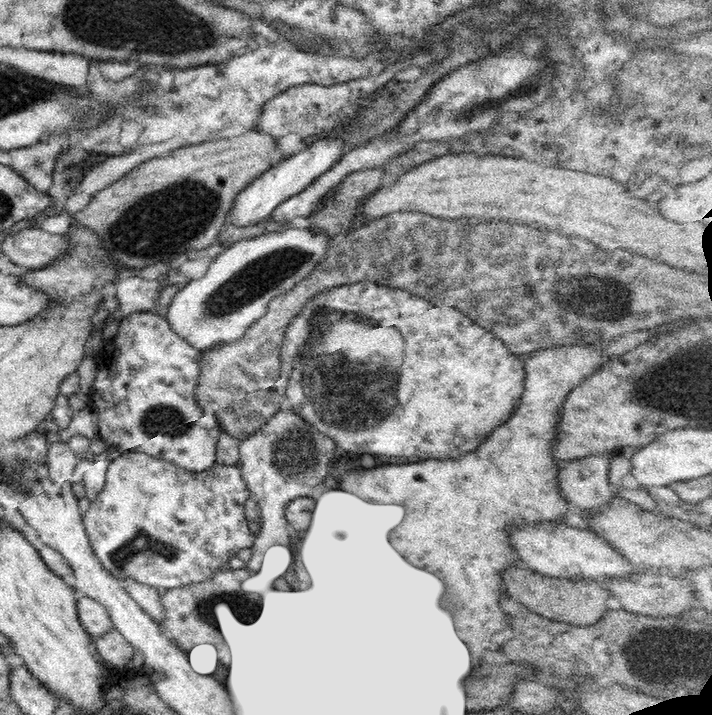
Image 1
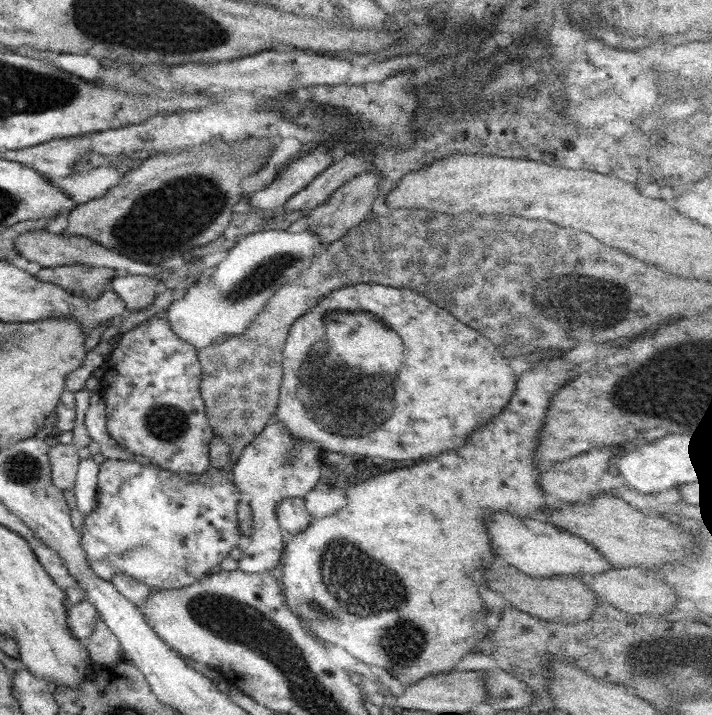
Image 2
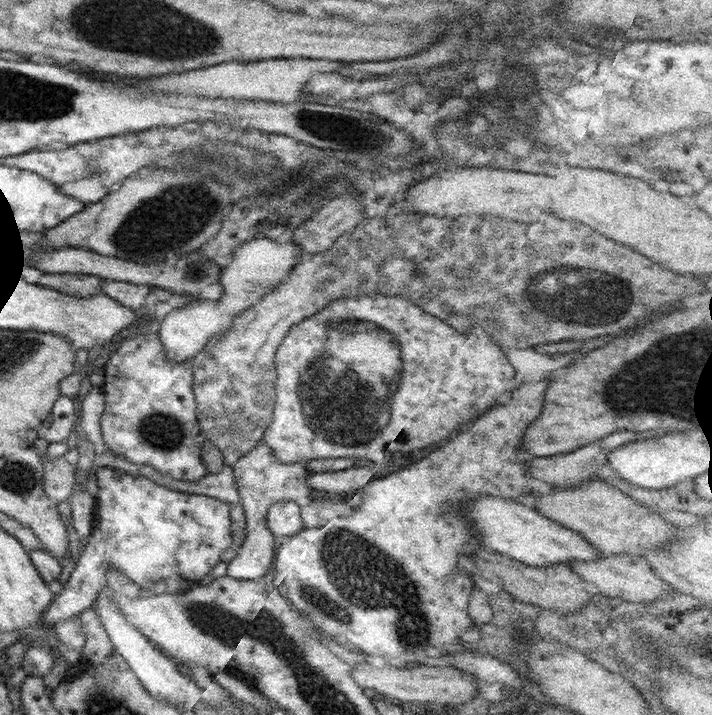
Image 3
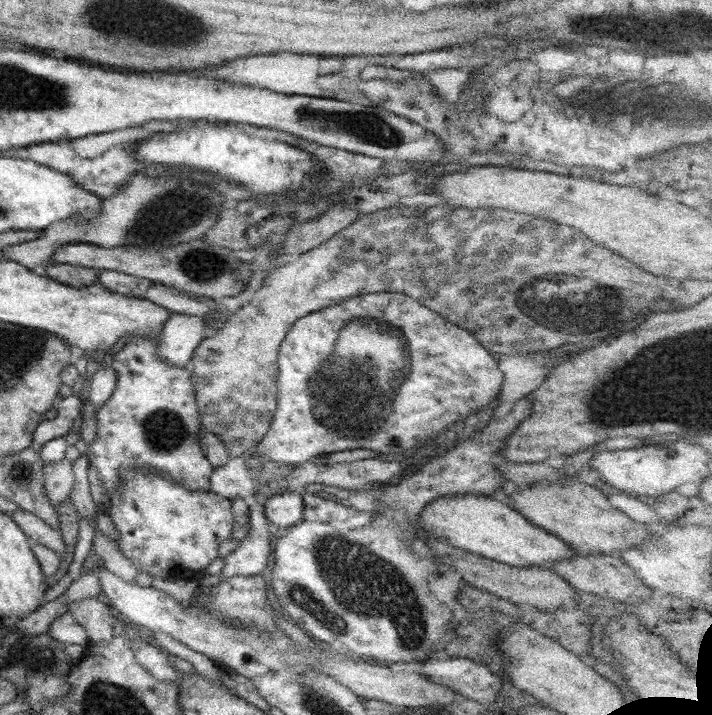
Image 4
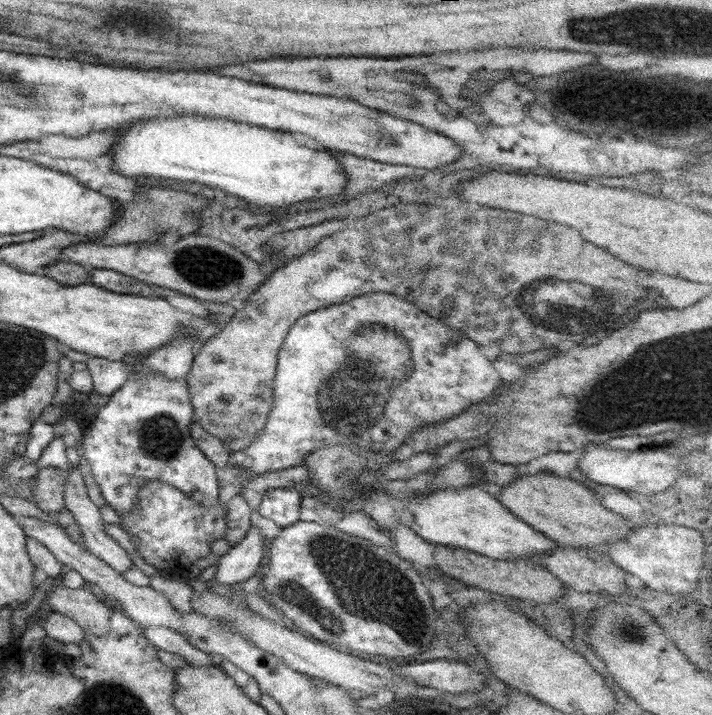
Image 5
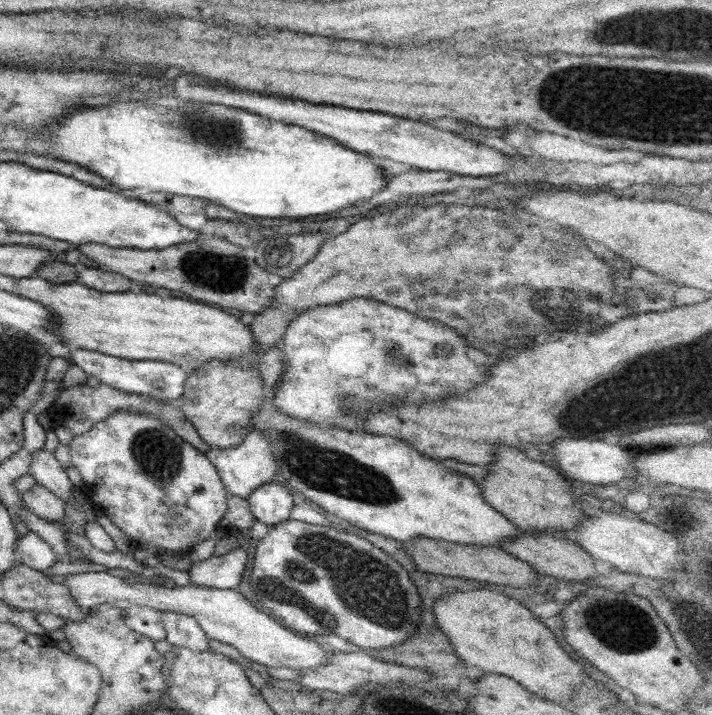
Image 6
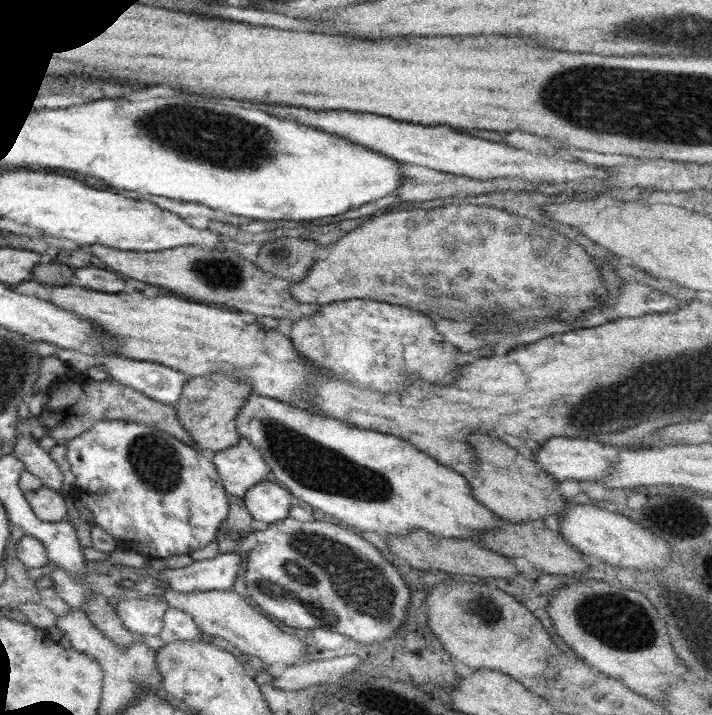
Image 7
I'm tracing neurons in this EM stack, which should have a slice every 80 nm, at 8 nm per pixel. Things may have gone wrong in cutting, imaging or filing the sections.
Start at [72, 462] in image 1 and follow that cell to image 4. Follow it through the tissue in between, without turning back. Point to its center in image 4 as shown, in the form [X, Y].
[59, 477]

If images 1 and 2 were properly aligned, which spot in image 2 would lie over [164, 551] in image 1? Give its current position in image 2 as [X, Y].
[158, 553]

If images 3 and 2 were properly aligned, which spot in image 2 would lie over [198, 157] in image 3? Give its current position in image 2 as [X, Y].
[202, 150]

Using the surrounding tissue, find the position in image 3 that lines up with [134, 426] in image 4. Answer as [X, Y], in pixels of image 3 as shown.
[130, 433]

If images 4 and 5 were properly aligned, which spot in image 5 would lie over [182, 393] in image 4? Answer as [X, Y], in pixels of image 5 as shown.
[182, 393]

